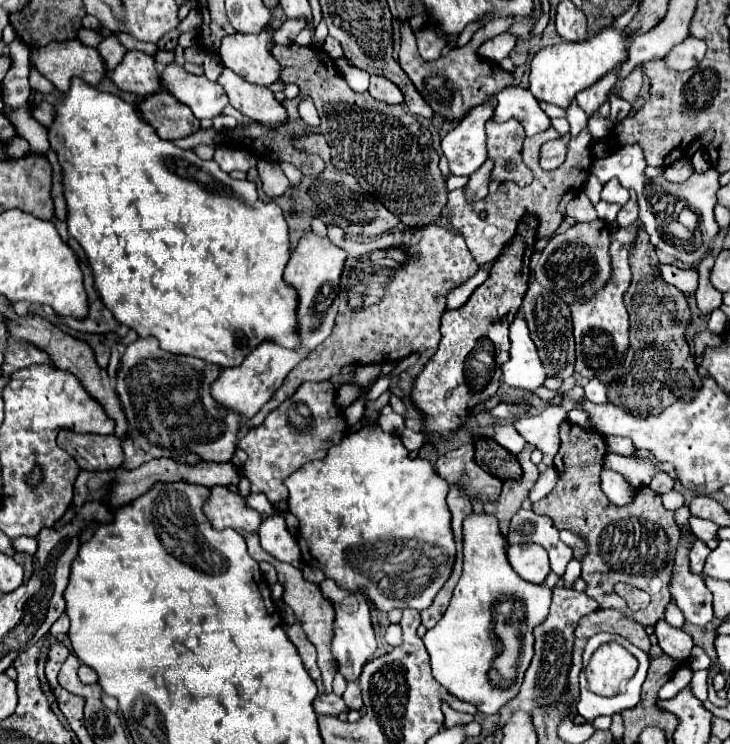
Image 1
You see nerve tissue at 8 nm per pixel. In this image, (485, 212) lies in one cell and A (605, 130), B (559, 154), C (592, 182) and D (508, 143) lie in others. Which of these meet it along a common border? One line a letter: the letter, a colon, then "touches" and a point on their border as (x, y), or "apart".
A: touches (590, 133)
B: touches (557, 166)
C: touches (584, 181)
D: touches (525, 165)

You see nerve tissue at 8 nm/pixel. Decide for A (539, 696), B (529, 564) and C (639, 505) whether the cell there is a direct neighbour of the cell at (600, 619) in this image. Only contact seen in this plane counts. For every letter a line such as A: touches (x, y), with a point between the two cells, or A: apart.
A: touches (571, 661)
B: apart
C: touches (622, 614)

